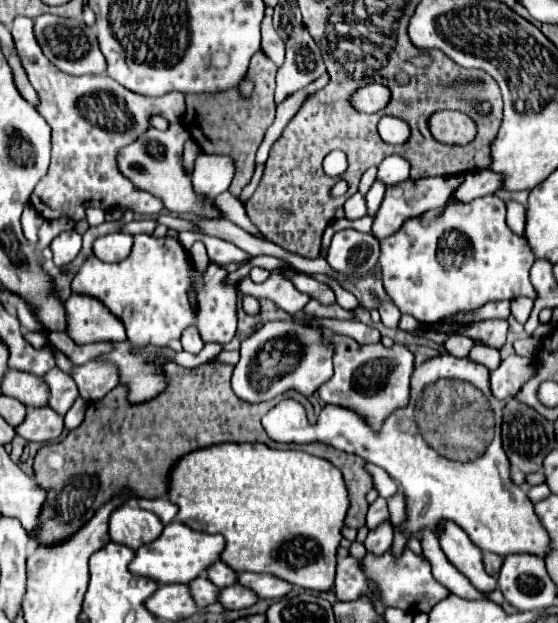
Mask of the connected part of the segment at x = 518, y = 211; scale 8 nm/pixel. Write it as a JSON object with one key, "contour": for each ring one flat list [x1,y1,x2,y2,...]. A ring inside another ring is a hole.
{"contour":[[507,201,507,225,517,235,525,233,525,207,523,205,515,201]]}

